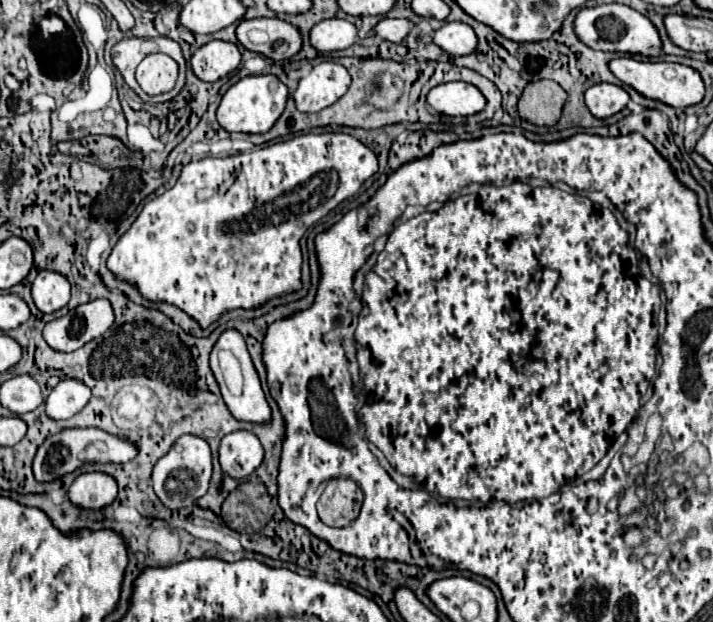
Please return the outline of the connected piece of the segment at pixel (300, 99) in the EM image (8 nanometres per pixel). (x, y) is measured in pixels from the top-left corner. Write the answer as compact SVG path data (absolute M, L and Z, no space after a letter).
M319 63L307 77L299 81L297 91L293 93L295 105L303 113L321 111L341 99L347 93L349 83L351 77L343 65Z

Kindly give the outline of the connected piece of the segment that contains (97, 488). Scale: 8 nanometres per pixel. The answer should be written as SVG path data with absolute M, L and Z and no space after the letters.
M83 473L69 487L69 499L85 509L101 509L117 497L117 481L109 473Z

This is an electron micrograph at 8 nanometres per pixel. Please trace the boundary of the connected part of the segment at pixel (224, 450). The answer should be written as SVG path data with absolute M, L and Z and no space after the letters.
M233 431L221 439L219 463L235 479L245 479L263 461L263 447L249 431Z

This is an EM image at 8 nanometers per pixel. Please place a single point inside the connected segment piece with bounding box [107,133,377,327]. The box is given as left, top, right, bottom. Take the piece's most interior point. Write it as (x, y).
(227, 235)

